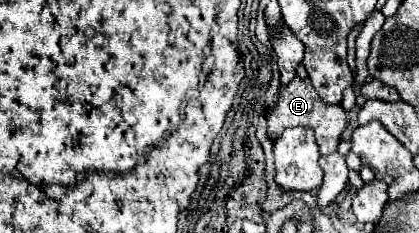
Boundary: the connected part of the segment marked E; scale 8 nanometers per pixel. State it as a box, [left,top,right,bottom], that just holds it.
[267,75,347,155]

